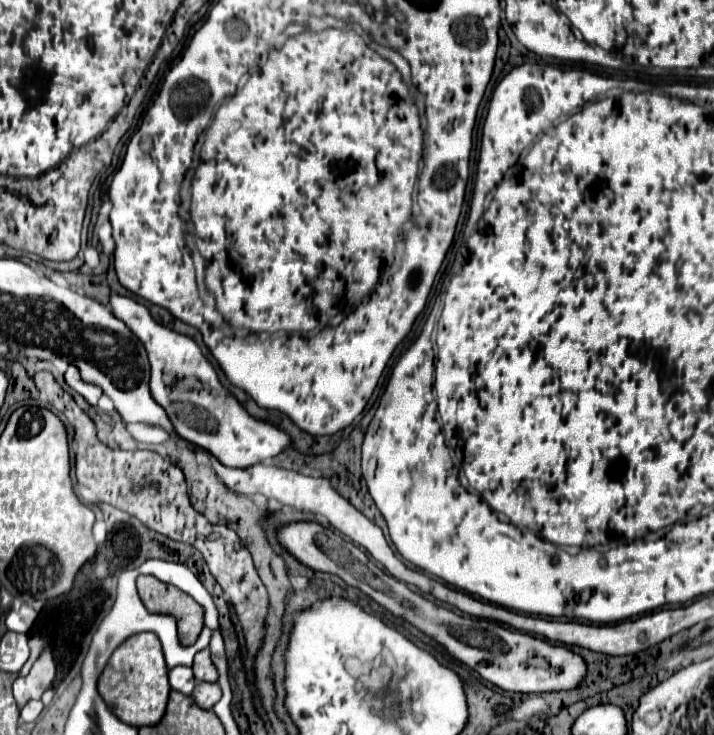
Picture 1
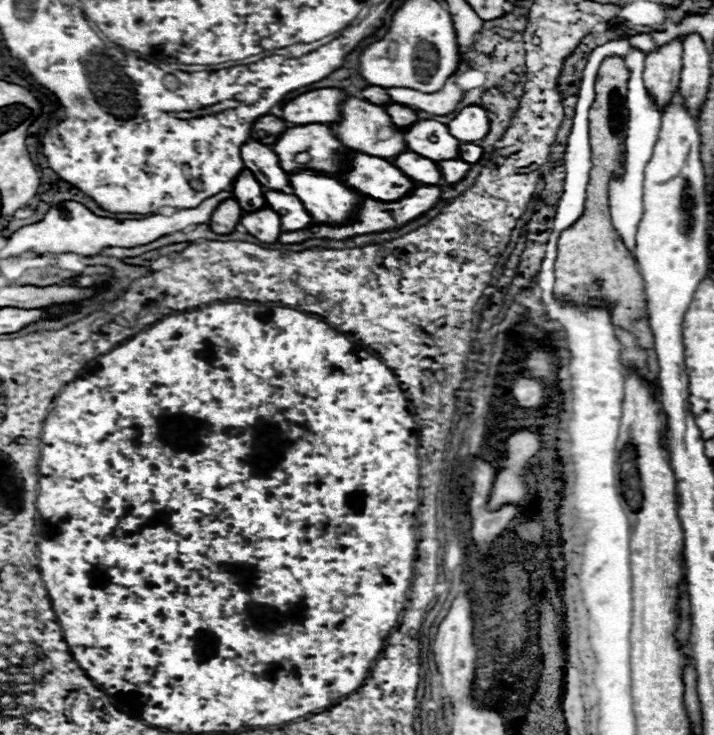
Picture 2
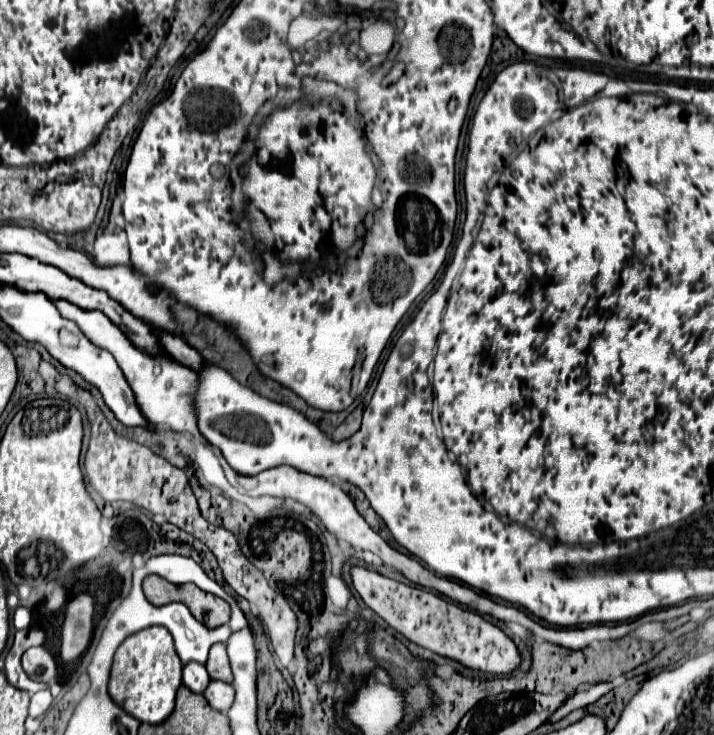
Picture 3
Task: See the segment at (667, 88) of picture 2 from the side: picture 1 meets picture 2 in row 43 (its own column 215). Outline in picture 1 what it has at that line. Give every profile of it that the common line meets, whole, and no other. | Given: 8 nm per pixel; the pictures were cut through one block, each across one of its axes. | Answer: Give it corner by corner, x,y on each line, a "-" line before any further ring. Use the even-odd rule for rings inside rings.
208,648
200,650
200,652
194,656
194,666
192,666
192,670
194,670
196,682
216,682
216,678
218,678
218,672
216,672
212,660
210,660

